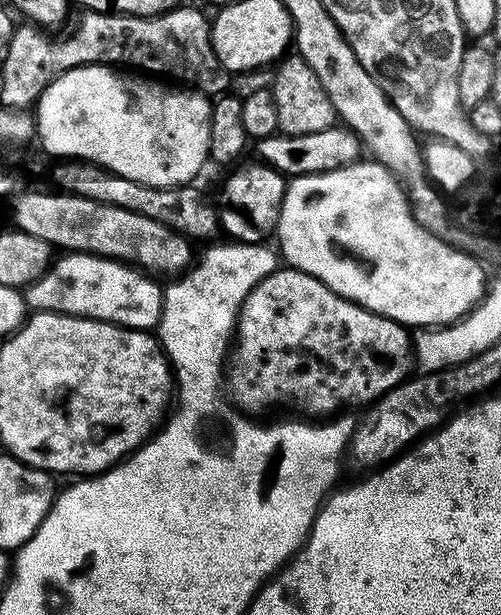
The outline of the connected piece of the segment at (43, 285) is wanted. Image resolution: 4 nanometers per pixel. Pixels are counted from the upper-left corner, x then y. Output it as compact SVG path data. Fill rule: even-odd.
M69 252L61 255L61 257L61 260L59 257L48 271L43 272L36 281L23 289L24 299L28 301L29 309L37 312L61 312L63 316L81 316L87 320L101 320L107 324L118 324L122 328L133 330L152 330L159 325L160 316L164 313L164 293L161 285L156 285L155 282L157 283L157 281L151 275L145 274L141 269L131 264L126 264L118 260L108 260L105 256L91 256L88 252Z

